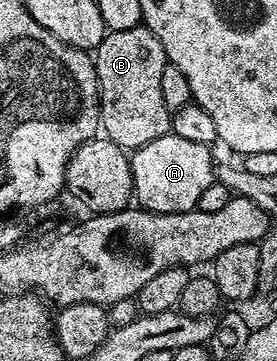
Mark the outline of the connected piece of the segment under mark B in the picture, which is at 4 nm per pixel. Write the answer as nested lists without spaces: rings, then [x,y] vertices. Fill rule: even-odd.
[[[143,24],[130,27],[126,31],[105,32],[102,43],[94,50],[98,95],[100,96],[100,129],[125,151],[135,151],[146,143],[154,143],[162,135],[172,131],[172,113],[162,99],[162,71],[166,71],[168,56],[154,34]]]

